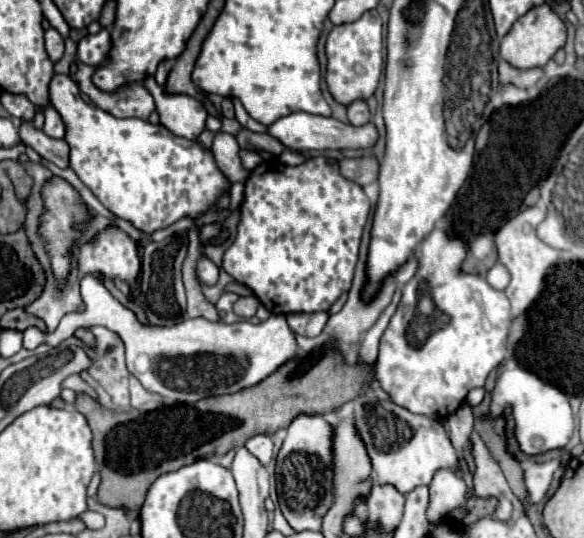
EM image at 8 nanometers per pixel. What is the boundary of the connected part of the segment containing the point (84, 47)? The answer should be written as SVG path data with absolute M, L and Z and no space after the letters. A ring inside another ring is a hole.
M101 29L95 35L87 35L79 41L77 57L87 65L103 65L109 61L111 51L111 31Z

